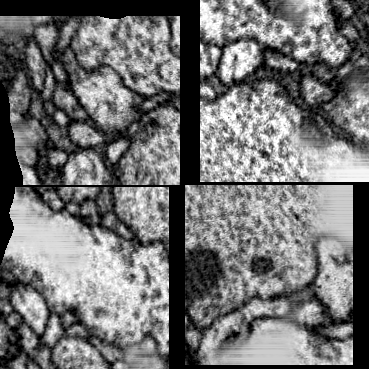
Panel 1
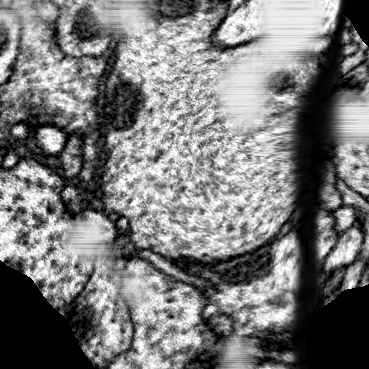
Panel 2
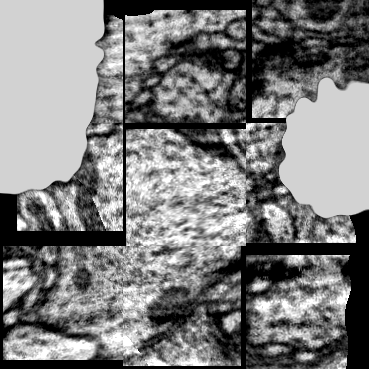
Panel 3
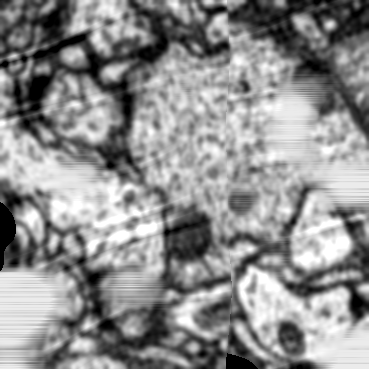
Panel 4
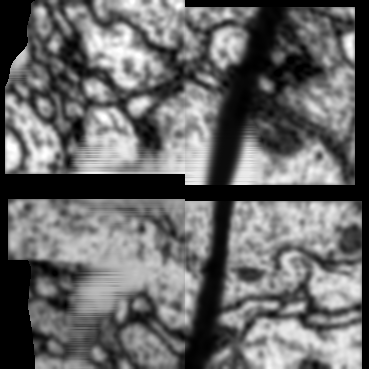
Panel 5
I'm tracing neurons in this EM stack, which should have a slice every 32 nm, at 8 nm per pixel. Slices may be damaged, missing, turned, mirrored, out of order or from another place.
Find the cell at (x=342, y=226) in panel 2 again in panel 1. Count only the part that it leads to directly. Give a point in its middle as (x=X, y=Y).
(x=54, y=332)

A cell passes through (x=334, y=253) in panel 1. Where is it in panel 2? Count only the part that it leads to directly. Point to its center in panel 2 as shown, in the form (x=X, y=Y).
(x=257, y=9)

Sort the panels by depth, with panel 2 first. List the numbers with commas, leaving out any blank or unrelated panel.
2, 3, 4, 5, 1

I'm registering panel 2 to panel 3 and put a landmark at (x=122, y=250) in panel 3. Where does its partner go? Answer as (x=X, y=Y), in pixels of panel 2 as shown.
(x=192, y=127)

